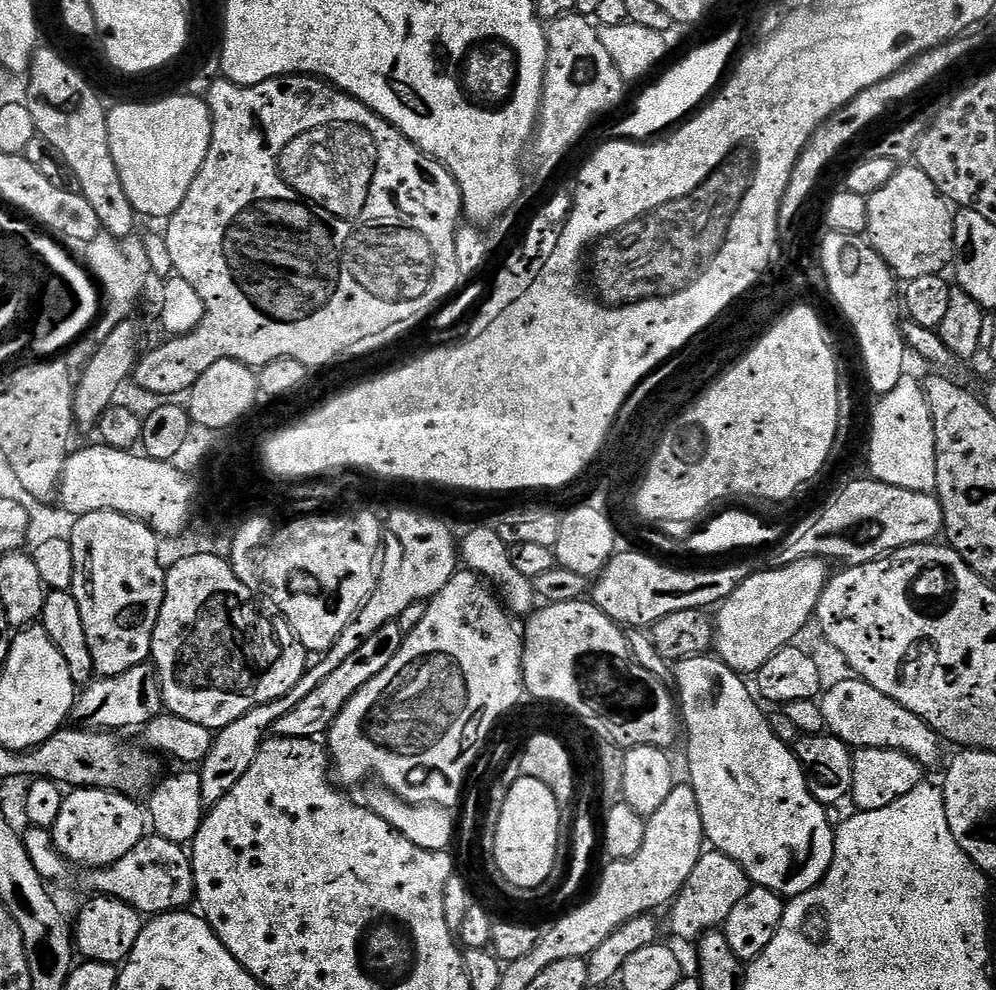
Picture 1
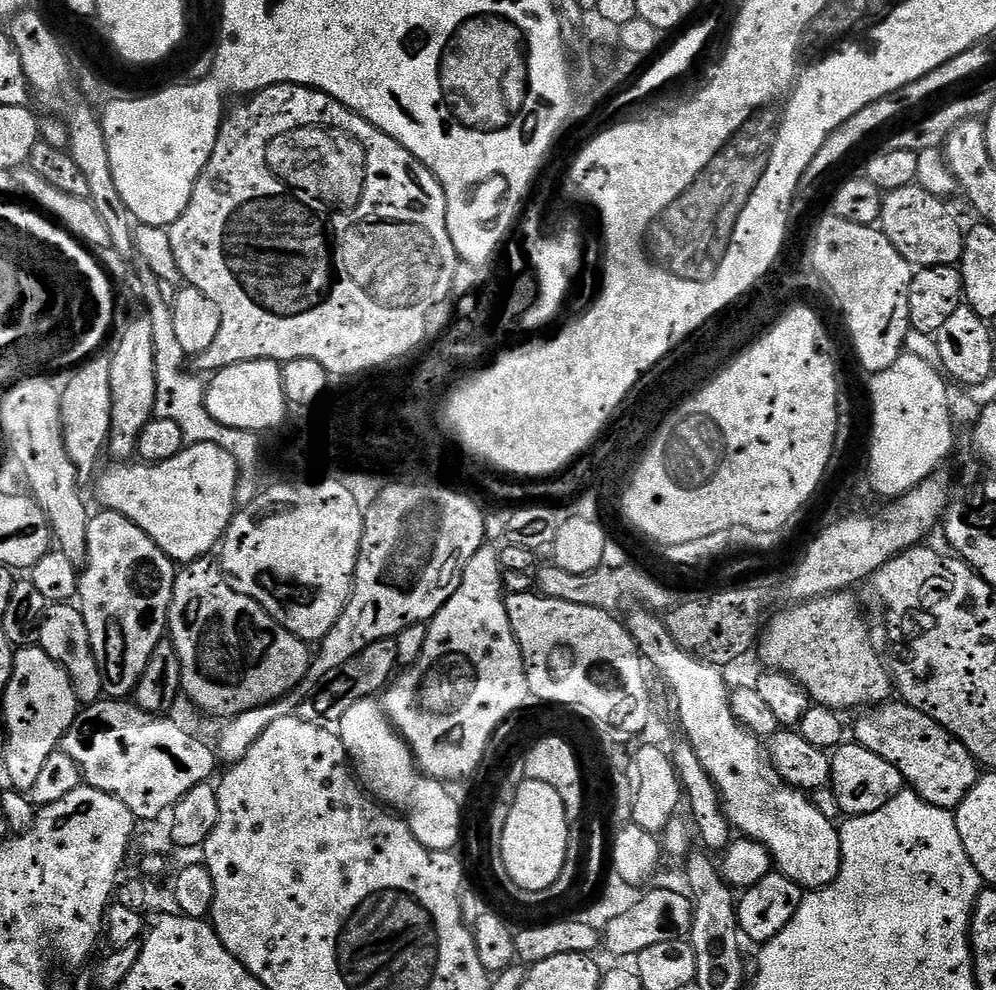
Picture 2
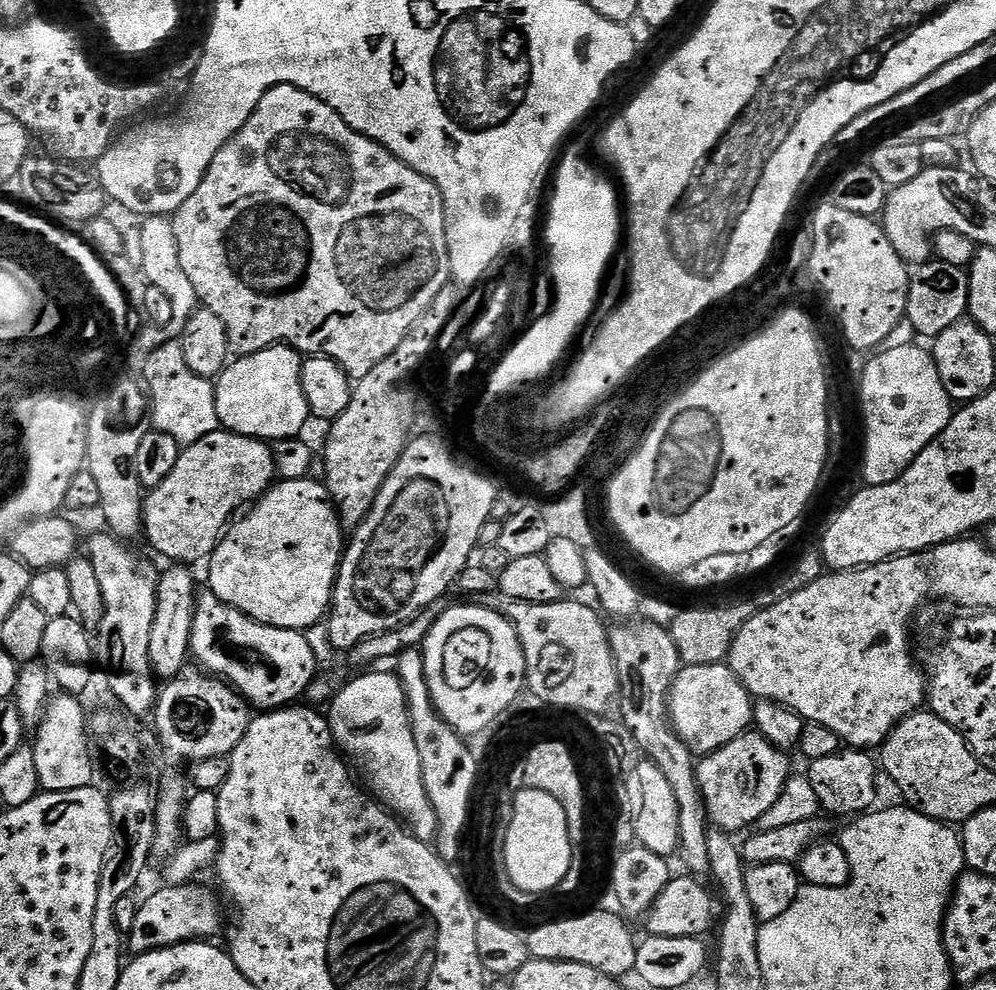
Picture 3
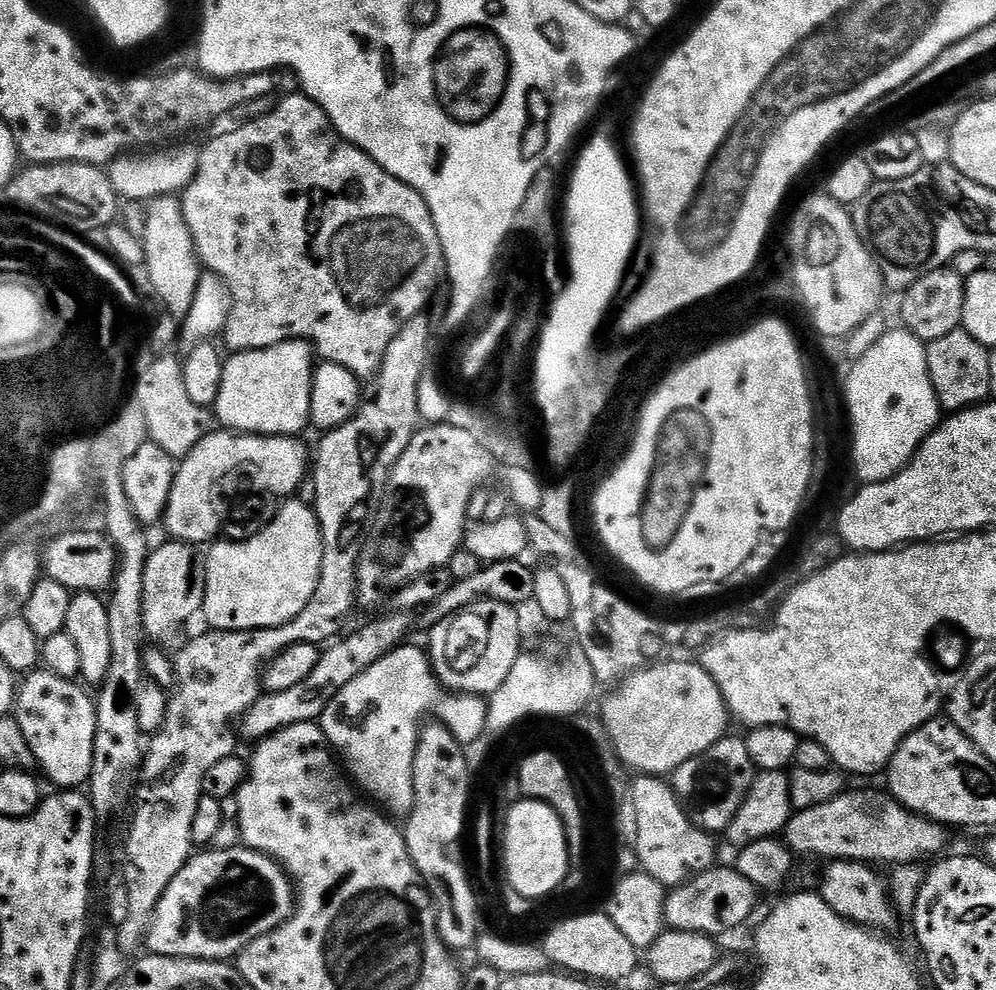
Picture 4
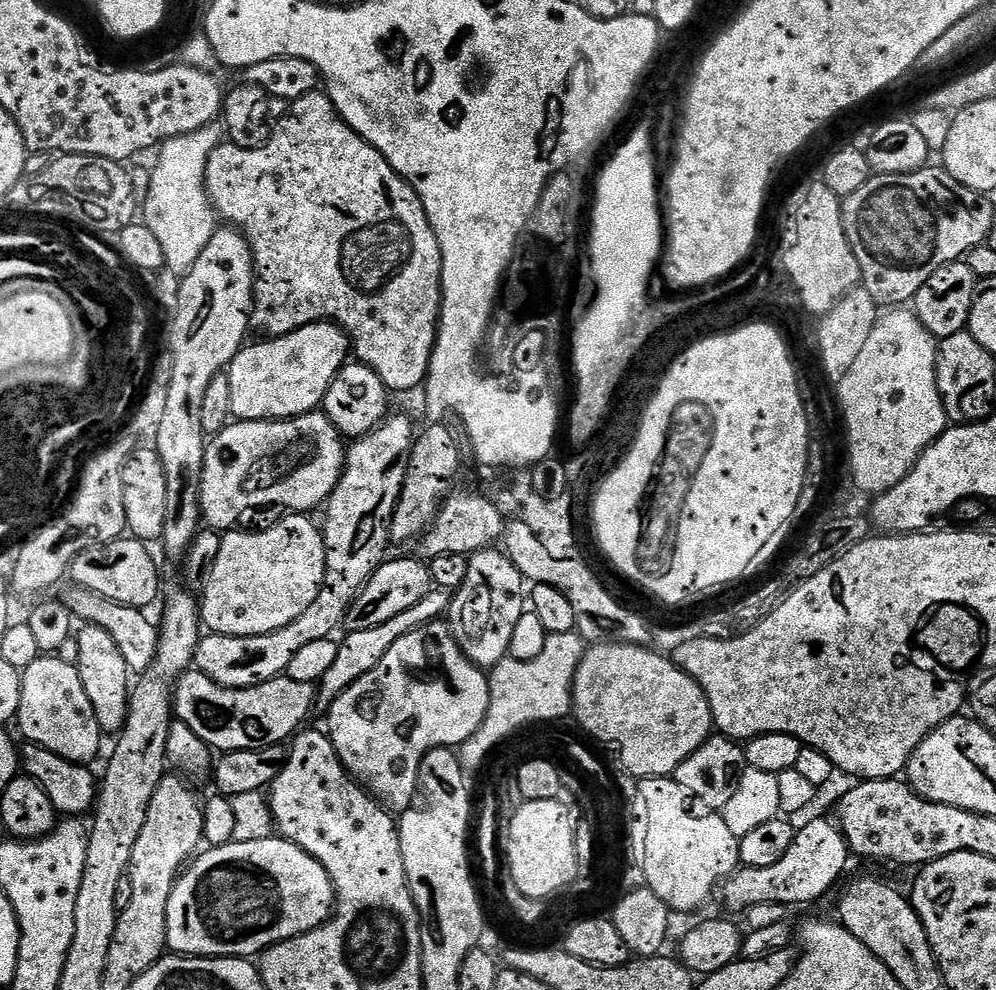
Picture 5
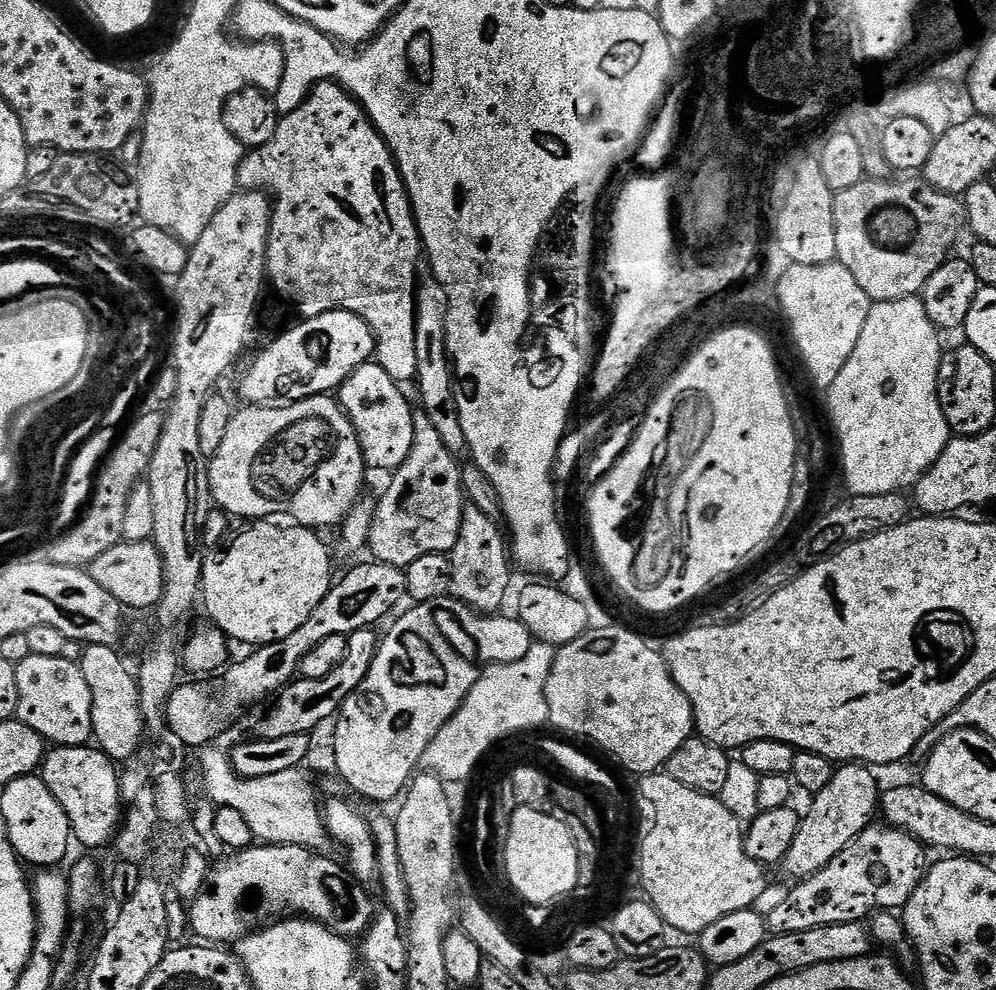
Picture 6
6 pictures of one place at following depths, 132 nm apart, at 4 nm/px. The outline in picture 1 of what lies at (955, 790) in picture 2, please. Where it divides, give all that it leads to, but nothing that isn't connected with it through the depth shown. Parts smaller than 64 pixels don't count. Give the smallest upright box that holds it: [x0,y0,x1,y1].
[819,679,940,766]

